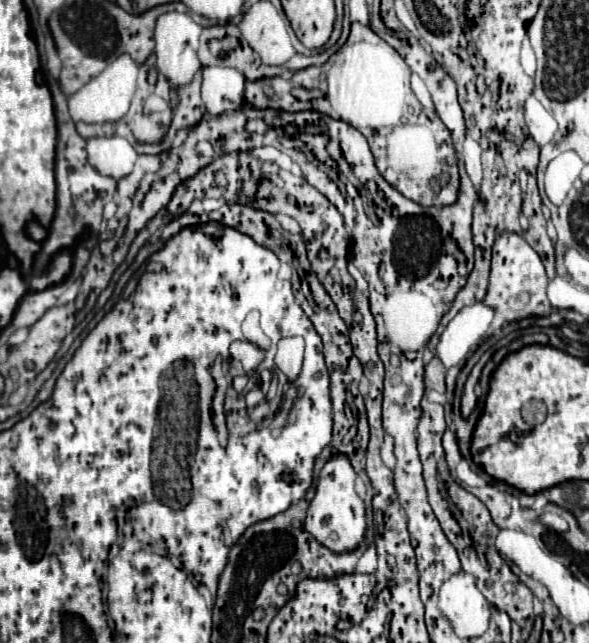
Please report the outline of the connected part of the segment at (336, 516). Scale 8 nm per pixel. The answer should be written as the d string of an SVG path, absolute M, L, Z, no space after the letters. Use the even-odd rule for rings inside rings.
M333 456L321 476L317 481L316 493L311 500L311 506L307 510L307 518L305 518L305 528L307 532L325 548L329 548L335 554L341 552L353 552L365 536L365 504L363 500L357 496L353 482L355 482L355 470L351 468L351 462L347 460L347 456Z

